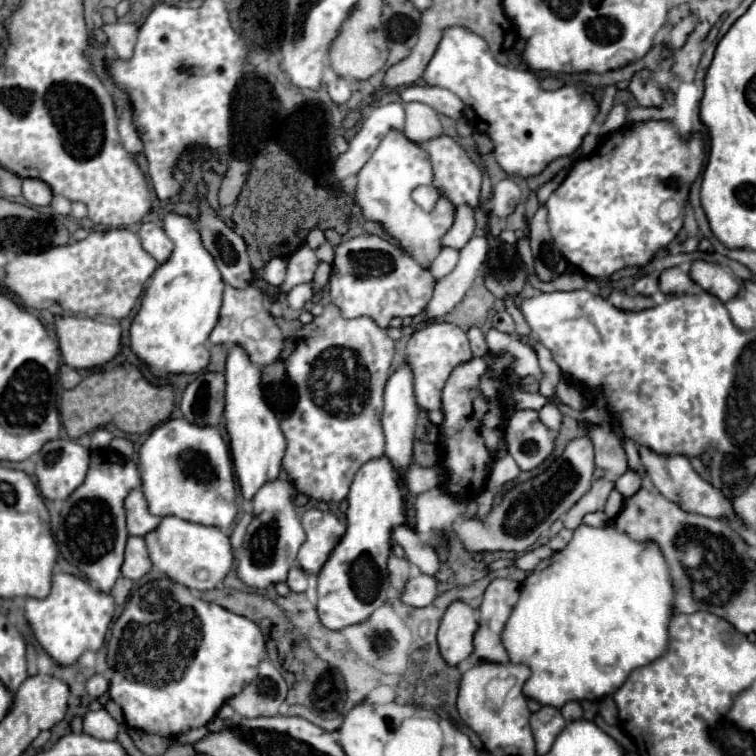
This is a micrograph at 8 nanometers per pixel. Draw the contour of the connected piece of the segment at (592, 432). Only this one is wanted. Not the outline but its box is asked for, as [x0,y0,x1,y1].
[587,425,627,477]

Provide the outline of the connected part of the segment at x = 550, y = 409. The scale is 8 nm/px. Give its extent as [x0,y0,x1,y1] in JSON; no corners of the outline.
[539,401,563,431]

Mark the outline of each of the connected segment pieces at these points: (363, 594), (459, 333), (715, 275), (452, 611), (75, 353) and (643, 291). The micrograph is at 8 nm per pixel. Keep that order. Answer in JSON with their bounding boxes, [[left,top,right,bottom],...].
[[317,455,445,631],[407,323,473,411],[689,259,739,303],[437,601,477,665],[55,317,121,371],[633,275,657,297]]

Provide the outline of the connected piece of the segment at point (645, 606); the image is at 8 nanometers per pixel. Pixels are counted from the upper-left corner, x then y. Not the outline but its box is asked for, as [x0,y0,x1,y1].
[503,523,677,709]

